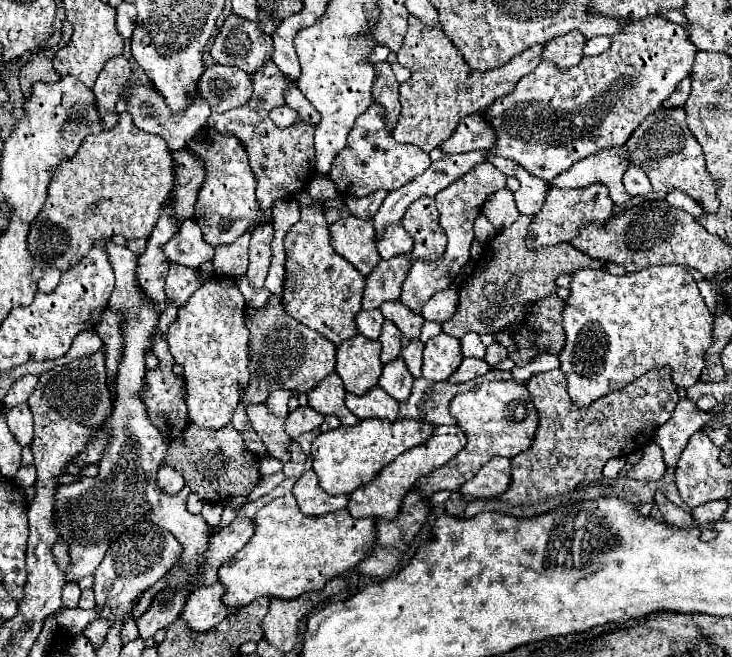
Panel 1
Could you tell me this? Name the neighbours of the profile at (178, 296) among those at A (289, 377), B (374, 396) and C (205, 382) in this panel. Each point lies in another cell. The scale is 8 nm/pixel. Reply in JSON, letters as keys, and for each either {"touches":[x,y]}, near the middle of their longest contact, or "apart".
{"A":"apart","B":"apart","C":{"touches":[195,291]}}

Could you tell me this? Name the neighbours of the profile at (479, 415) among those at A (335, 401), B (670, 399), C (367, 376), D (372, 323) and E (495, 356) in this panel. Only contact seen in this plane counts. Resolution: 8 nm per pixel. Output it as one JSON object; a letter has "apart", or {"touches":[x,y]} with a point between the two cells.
{"A":"apart","B":{"touches":[537,424]},"C":"apart","D":"apart","E":"apart"}

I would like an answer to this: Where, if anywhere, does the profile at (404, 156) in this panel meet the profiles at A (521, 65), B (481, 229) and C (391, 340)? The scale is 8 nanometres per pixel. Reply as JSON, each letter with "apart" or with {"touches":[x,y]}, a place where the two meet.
{"A":{"touches":[408,143]},"B":"apart","C":"apart"}

